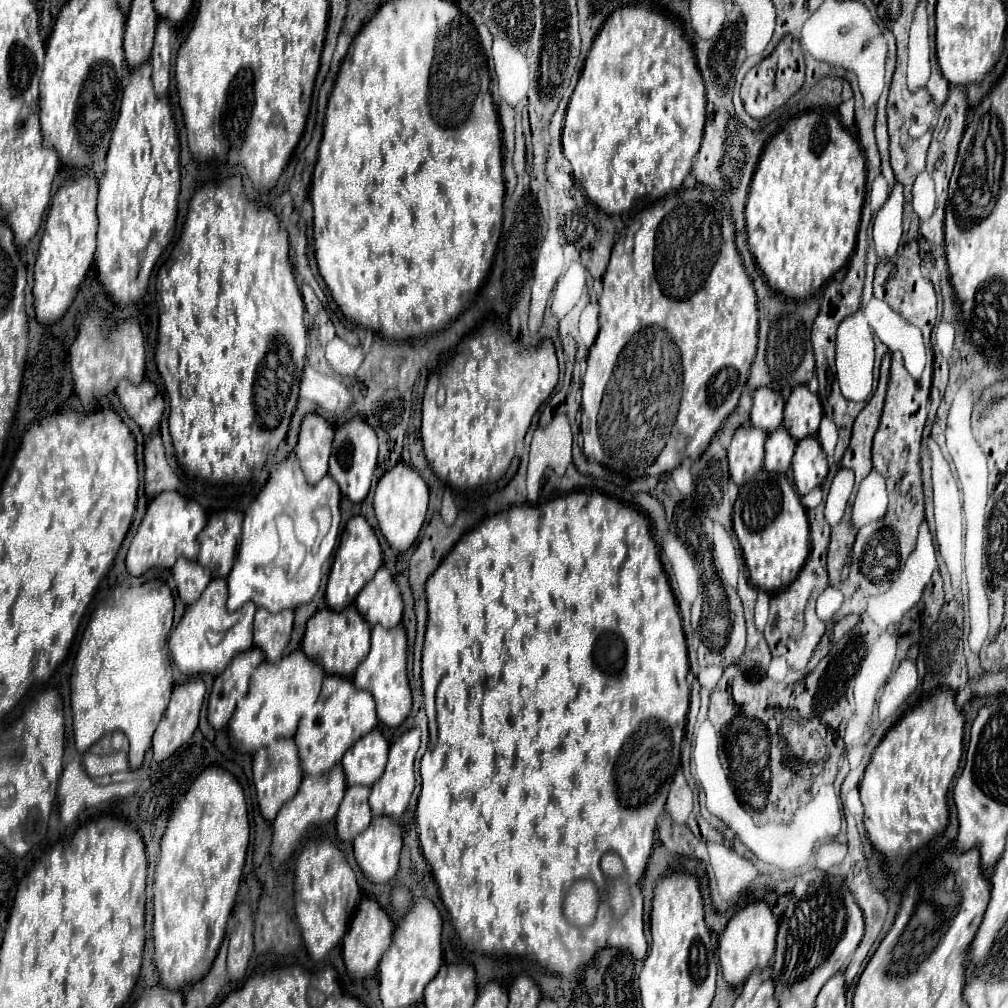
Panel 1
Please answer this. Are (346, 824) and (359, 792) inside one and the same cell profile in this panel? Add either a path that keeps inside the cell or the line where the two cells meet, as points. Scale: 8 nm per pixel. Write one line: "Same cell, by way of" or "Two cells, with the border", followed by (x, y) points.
Same cell, by way of (348, 798)

